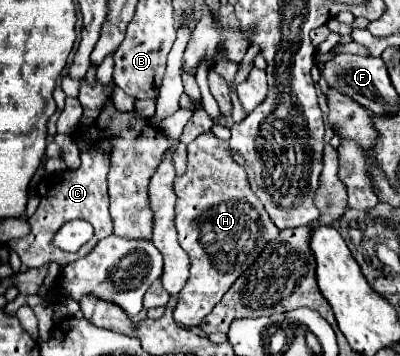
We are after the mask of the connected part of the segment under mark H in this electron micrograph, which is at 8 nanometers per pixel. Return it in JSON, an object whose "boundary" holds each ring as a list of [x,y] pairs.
{"boundary":[[[210,131],[188,145],[188,169],[174,181],[174,191],[178,197],[178,243],[190,257],[190,277],[178,293],[174,319],[184,327],[196,327],[220,303],[232,283],[260,257],[264,245],[278,237],[280,229],[250,189],[248,173],[232,159],[228,143],[216,139]]]}

